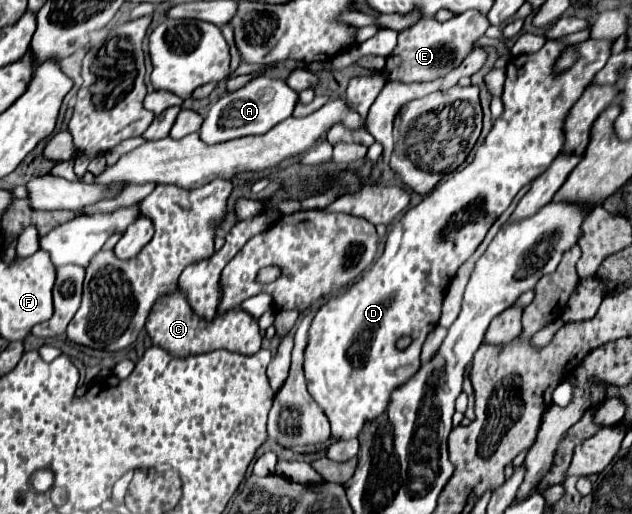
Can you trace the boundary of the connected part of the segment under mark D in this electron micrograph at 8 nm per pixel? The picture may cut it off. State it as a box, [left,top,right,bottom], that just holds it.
[305,38,615,440]

